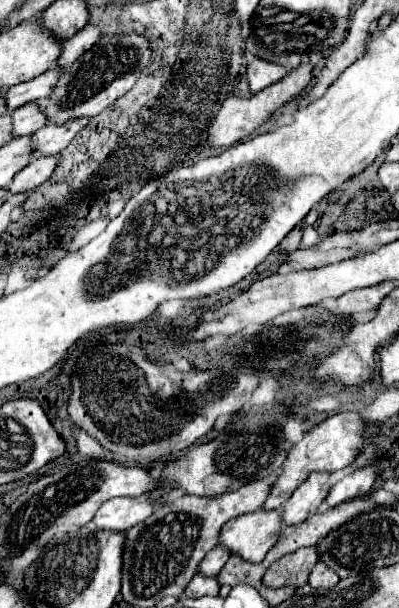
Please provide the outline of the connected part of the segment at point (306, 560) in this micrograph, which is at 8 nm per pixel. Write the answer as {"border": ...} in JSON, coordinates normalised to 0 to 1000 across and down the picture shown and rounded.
{"border":[[[759,900],[744,903],[714,916],[704,916],[699,923],[689,923],[659,956],[669,965],[709,965],[709,962],[739,962],[754,965],[769,959],[774,942],[784,936],[784,929],[799,923],[799,910],[794,900]]]}

